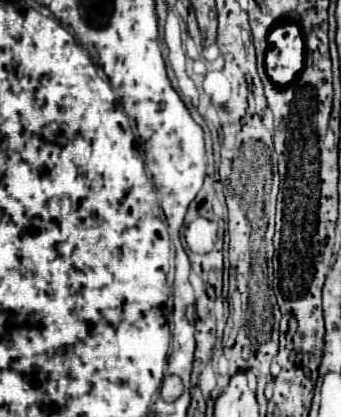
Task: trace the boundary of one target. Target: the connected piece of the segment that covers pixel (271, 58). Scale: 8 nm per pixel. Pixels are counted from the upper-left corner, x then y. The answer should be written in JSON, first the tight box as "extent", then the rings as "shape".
{"extent":[265,23,303,87],"shape":[[[287,23],[269,33],[269,47],[265,53],[265,71],[269,79],[283,87],[289,85],[303,69],[303,37],[301,31]]]}

